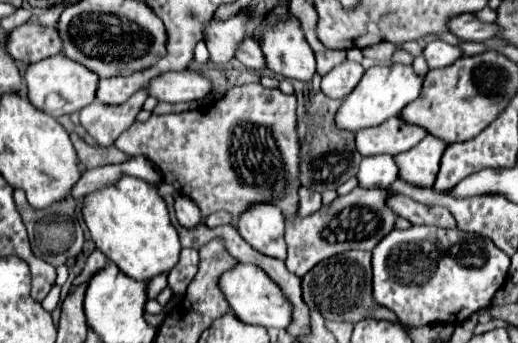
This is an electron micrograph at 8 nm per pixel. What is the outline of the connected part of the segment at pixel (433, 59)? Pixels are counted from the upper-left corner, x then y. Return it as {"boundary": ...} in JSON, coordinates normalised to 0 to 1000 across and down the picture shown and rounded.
{"boundary":[[[842,114],[842,120],[830,120],[830,125],[819,137],[819,166],[822,166],[830,201],[846,201],[846,195],[873,190],[888,160],[892,160],[888,137],[865,131],[865,125],[846,120],[846,114]]]}

